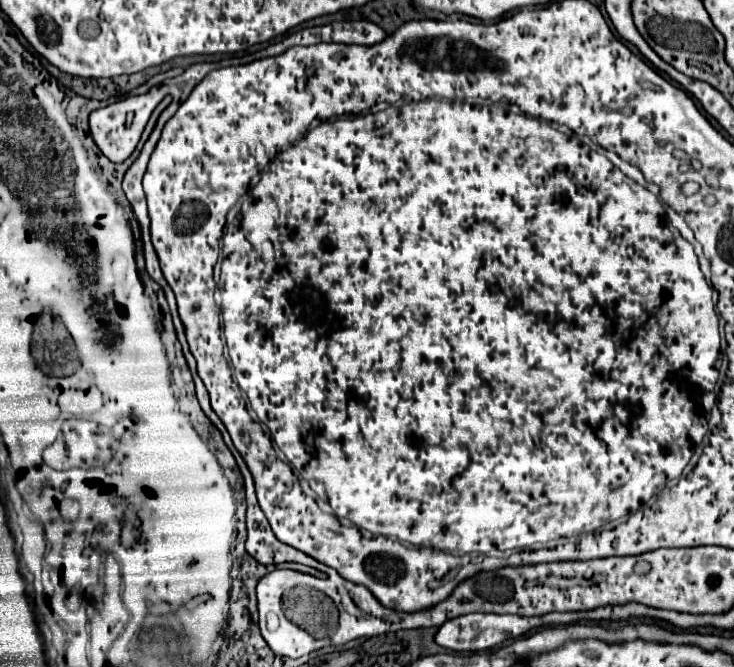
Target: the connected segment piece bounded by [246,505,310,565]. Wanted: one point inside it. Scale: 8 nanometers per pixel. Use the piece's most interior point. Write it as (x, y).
(261, 544)

